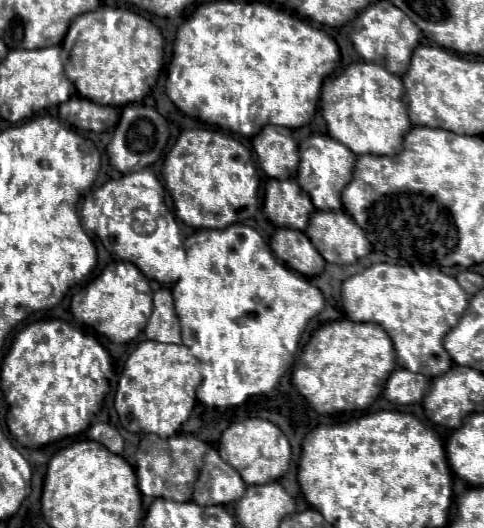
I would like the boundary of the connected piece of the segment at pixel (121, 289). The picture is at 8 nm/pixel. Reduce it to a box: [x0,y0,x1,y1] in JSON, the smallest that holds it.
[71,260,153,344]

